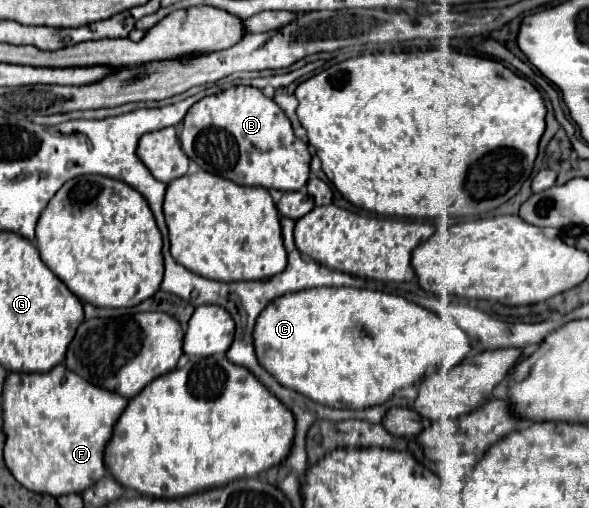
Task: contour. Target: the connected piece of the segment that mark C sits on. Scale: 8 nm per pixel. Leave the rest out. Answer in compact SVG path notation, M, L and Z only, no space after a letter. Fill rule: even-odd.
M310 288L310 290L300 290L300 292L290 292L290 294L284 294L280 296L278 300L274 298L258 316L256 320L256 326L254 326L254 332L252 332L252 338L254 338L254 352L256 352L256 358L258 362L264 366L264 370L268 374L272 374L282 386L294 390L294 392L300 392L302 396L318 402L318 404L326 404L330 408L368 408L368 406L376 406L376 404L382 404L386 402L388 398L392 398L392 394L400 388L406 388L406 386L414 386L418 380L422 380L424 374L428 374L428 370L432 368L452 368L452 364L458 364L458 360L466 358L470 354L470 340L466 336L466 332L462 328L458 328L458 324L454 322L454 318L440 318L438 314L414 304L414 302L408 302L404 300L402 296L394 296L394 294L386 294L386 292L378 292L378 290L360 290L360 288ZM354 330L366 330L366 336L364 338L358 338L358 332Z

